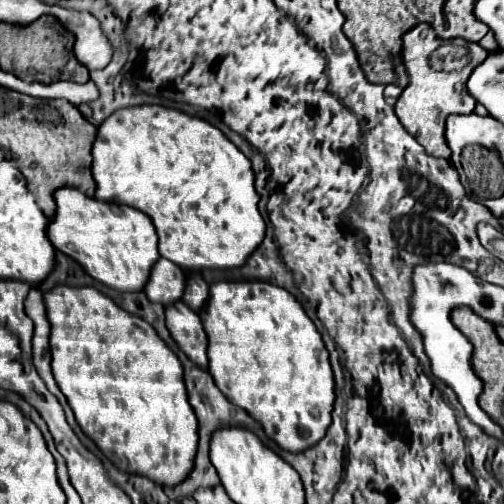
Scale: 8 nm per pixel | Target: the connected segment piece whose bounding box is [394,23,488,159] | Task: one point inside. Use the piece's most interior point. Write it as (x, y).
(438, 69)

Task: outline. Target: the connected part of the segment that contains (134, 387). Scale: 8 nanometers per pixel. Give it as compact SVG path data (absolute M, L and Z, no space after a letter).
M56 285L44 293L44 307L50 321L52 373L82 431L114 465L118 465L118 469L138 475L146 473L146 477L160 485L174 485L174 481L182 481L194 463L198 421L186 397L182 363L166 347L156 329L138 315L120 309L110 297L94 287Z

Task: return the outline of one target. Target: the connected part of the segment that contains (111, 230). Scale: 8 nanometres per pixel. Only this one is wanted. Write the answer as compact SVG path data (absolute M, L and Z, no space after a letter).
M74 187L56 189L54 201L56 215L46 229L52 245L78 261L90 277L106 287L118 291L142 291L152 265L160 257L156 245L158 237L154 225L150 225L150 217L128 205L102 203Z

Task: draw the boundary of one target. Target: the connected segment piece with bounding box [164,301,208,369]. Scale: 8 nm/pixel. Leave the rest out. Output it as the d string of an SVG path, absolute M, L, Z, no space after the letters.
M184 301L166 305L164 315L166 315L166 327L174 337L174 341L178 343L178 347L188 355L190 361L206 369L208 341L206 341L206 333L200 323L200 317Z

